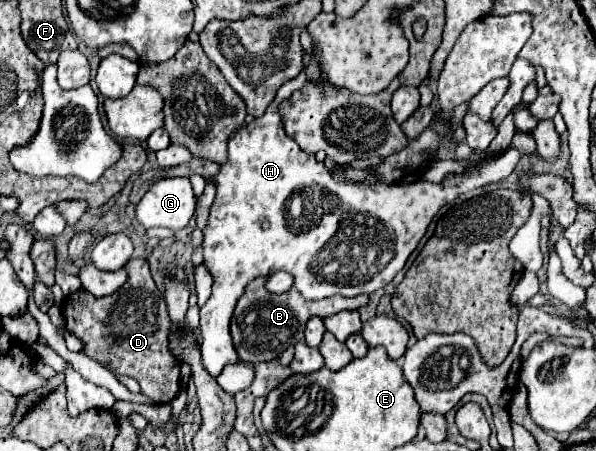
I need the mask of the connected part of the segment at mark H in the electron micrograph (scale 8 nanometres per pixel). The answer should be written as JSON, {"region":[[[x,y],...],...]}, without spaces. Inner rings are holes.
{"region":[[[304,51],[304,69],[299,77],[293,81],[287,81],[285,85],[279,87],[273,103],[265,109],[265,113],[257,119],[253,119],[249,125],[243,125],[231,139],[229,139],[229,157],[221,171],[211,177],[209,181],[215,183],[217,195],[211,205],[211,215],[209,215],[209,227],[205,229],[205,241],[203,241],[203,251],[205,251],[205,265],[209,267],[213,275],[213,293],[209,301],[201,307],[201,333],[203,333],[203,345],[201,345],[201,363],[203,369],[217,377],[223,367],[239,363],[239,355],[233,347],[231,335],[229,335],[229,321],[233,315],[233,307],[241,293],[245,291],[245,285],[259,277],[259,275],[269,275],[273,271],[287,271],[289,275],[295,277],[295,287],[305,299],[327,299],[331,295],[343,295],[343,297],[355,297],[361,293],[375,293],[377,289],[383,289],[393,281],[393,277],[403,269],[405,261],[413,253],[413,249],[419,245],[421,237],[425,235],[431,219],[437,215],[437,211],[447,205],[449,201],[457,199],[461,193],[485,187],[489,183],[499,183],[507,179],[519,159],[521,153],[517,149],[507,149],[501,155],[489,159],[483,163],[481,169],[471,171],[469,175],[449,175],[443,183],[429,183],[429,181],[417,181],[405,185],[359,185],[351,181],[335,181],[331,171],[315,159],[315,155],[301,151],[301,147],[287,137],[283,131],[281,115],[279,115],[279,103],[289,97],[295,89],[303,87],[306,82],[306,68],[311,60],[310,55]],[[295,191],[301,191],[303,197],[303,207],[309,213],[307,217],[311,223],[295,231],[285,217],[285,203],[291,199]],[[315,207],[321,207],[319,223],[315,223],[317,215],[311,211],[317,211]]]}

